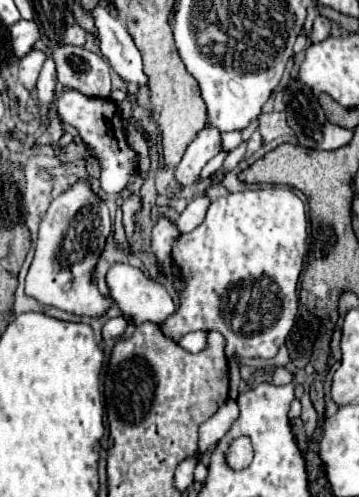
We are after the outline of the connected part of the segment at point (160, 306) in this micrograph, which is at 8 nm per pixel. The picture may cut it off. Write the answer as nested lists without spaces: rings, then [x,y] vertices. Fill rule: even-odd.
[[[115,263],[109,273],[107,273],[107,285],[111,289],[111,297],[119,303],[123,317],[127,319],[127,323],[133,325],[141,325],[141,323],[155,323],[155,325],[163,325],[167,321],[167,317],[171,317],[175,313],[175,303],[171,299],[171,295],[167,293],[167,289],[153,281],[151,277],[145,277],[143,271],[127,265],[127,263]]]

